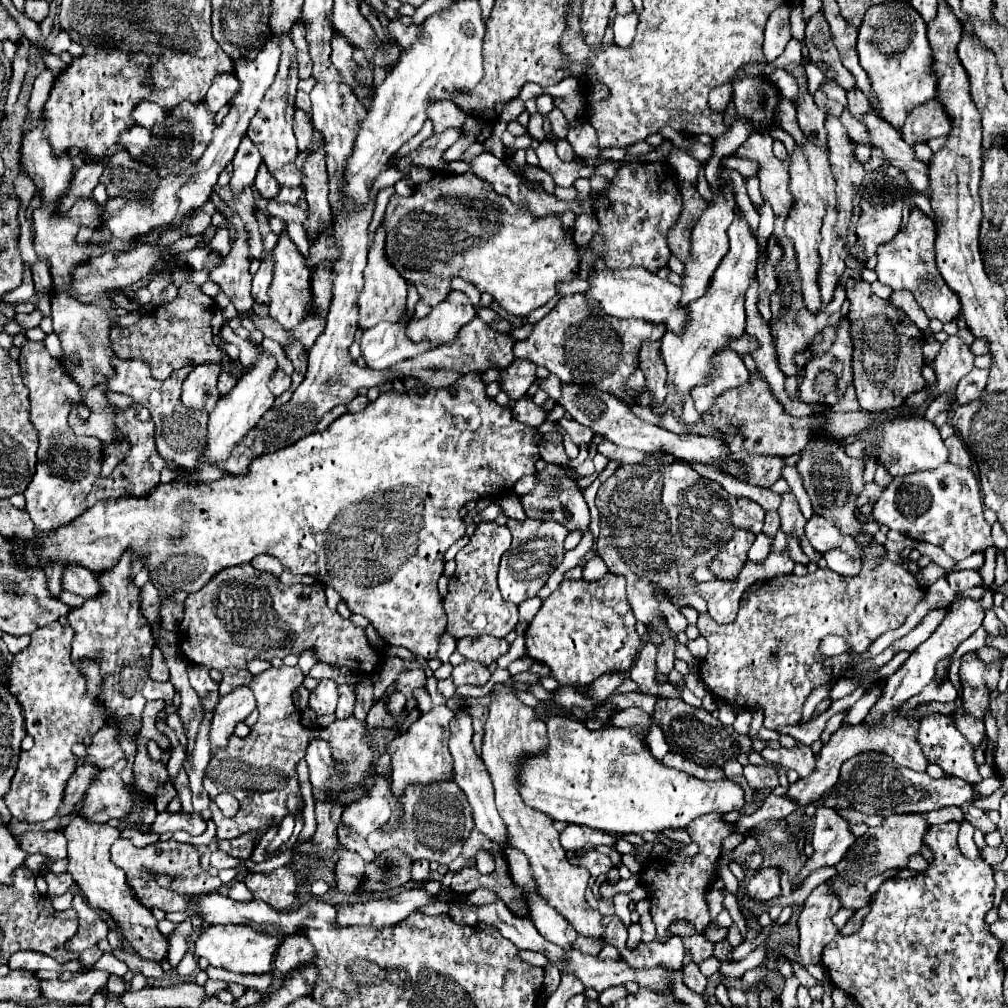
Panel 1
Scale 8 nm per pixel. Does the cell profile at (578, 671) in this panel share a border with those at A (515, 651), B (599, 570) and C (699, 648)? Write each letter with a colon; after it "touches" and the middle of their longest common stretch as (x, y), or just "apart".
A: touches (524, 644)
B: touches (594, 580)
C: apart

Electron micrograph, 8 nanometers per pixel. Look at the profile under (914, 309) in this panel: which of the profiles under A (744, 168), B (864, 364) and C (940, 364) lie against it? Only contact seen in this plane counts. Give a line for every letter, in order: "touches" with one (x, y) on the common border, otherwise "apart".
A: apart
B: touches (907, 316)
C: apart

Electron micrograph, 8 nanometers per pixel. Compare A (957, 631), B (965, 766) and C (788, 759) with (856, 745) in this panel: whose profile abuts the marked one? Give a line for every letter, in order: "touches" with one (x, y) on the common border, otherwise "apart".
A: touches (882, 718)
B: touches (919, 743)
C: touches (811, 771)

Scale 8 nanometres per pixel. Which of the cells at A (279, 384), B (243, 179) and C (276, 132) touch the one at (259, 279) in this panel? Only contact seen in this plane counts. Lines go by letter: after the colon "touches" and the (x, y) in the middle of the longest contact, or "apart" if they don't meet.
A: apart
B: apart
C: apart

